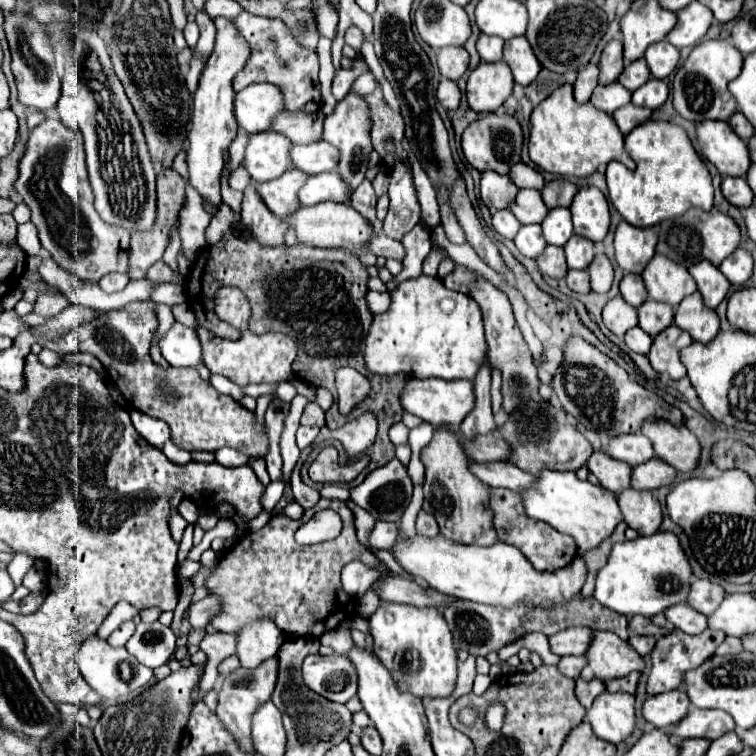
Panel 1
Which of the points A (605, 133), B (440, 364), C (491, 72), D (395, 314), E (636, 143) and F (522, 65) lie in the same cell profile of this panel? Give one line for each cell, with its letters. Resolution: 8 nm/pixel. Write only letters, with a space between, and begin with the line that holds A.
A
B D
C
E
F

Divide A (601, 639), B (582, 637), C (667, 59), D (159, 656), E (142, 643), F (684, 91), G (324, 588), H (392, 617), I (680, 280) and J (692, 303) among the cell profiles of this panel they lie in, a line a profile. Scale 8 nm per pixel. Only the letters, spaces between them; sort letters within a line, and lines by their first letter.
A
B
C
D E
F
G
H
I
J

